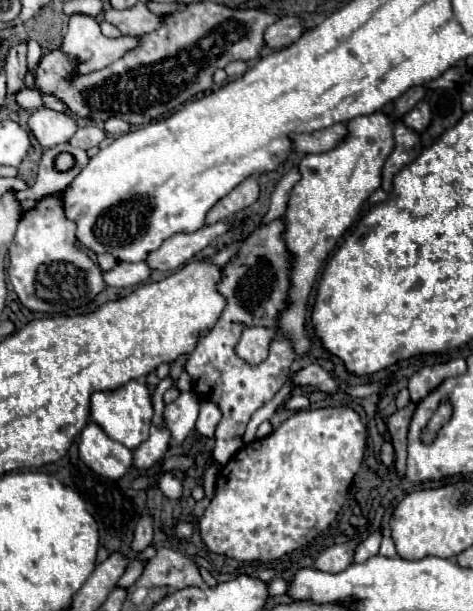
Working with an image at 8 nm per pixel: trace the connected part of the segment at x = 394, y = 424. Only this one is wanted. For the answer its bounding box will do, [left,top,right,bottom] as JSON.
[387,402,415,478]

